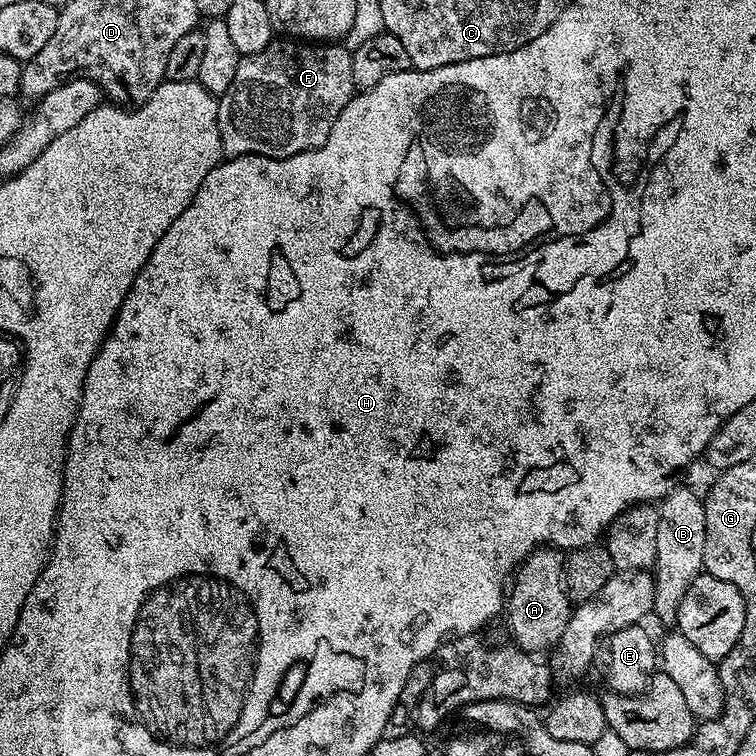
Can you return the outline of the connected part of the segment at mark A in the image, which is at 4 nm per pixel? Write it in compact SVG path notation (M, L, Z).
M541 546L532 551L514 573L506 596L506 617L511 639L524 652L544 654L540 652L555 649L566 630L566 622L570 622L574 601L564 588L565 559L561 549Z

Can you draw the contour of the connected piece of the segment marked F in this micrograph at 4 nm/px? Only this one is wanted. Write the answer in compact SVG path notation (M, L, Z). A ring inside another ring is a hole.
M276 38L271 44L253 56L241 56L238 62L238 70L234 73L234 82L230 82L230 90L226 90L219 97L218 106L218 134L222 138L225 157L234 156L273 156L274 158L286 158L299 152L305 152L311 148L322 146L326 138L330 138L330 130L334 122L338 122L338 114L342 114L345 106L352 101L357 91L354 82L354 70L352 69L352 53L340 42L301 42L296 38Z

